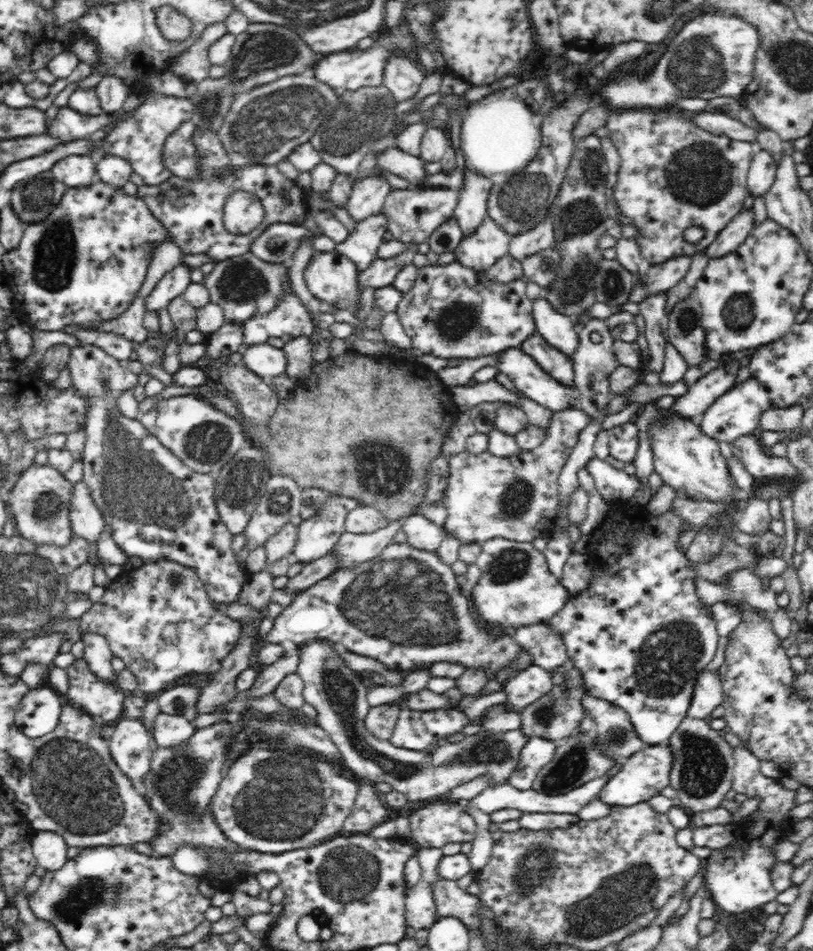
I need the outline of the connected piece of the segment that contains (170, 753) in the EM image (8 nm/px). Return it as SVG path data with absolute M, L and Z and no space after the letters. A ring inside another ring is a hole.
M220 722L220 724L214 724L210 728L197 729L190 740L178 744L178 746L162 746L157 748L155 744L152 748L152 756L150 756L150 772L142 776L142 791L144 799L146 800L147 808L150 808L151 812L157 816L157 833L148 842L157 852L160 857L173 857L174 854L179 852L179 849L184 849L186 845L194 845L195 849L203 849L206 854L210 854L211 861L205 868L205 872L208 875L202 875L197 877L198 881L208 880L212 886L215 886L217 890L231 890L236 889L236 886L249 876L248 869L242 861L233 860L218 860L218 855L224 855L230 853L230 855L236 855L241 852L241 847L236 842L232 842L227 838L224 831L214 818L212 811L213 796L218 790L219 784L222 782L224 764L226 764L226 752L228 752L228 746L232 742L232 724L230 722Z

